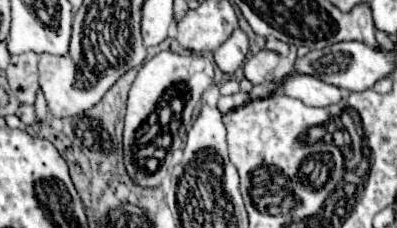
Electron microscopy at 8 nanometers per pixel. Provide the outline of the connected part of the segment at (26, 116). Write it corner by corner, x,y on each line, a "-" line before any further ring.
20,105
16,117
26,125
26,127
32,127
36,123
36,113
34,113
34,107
32,105

